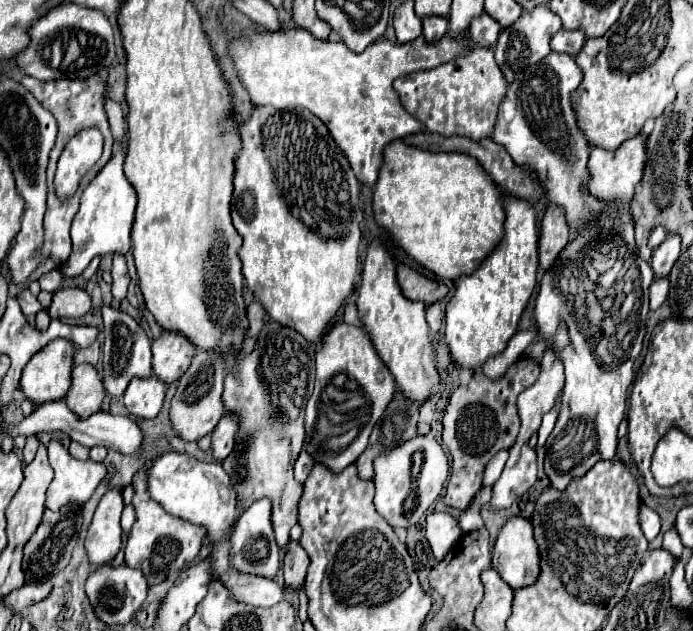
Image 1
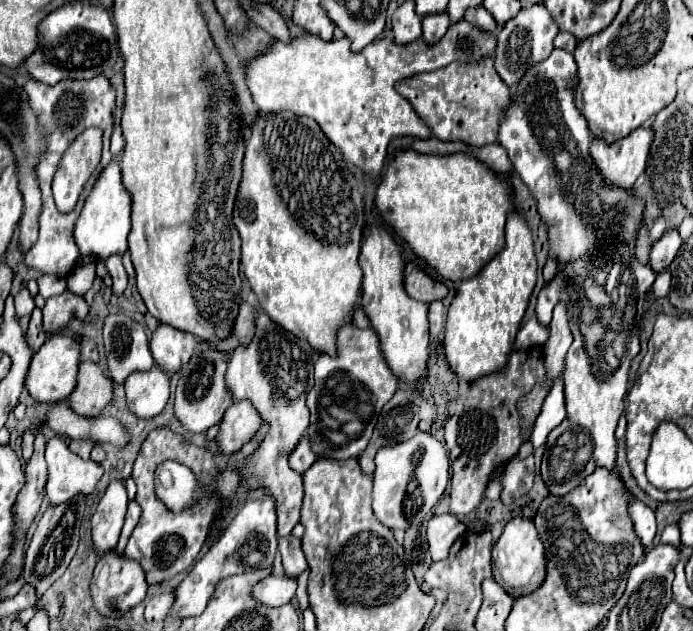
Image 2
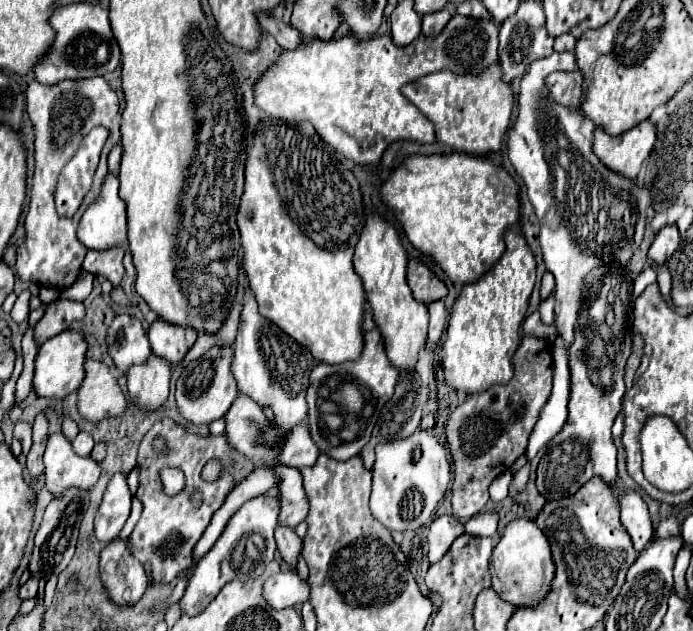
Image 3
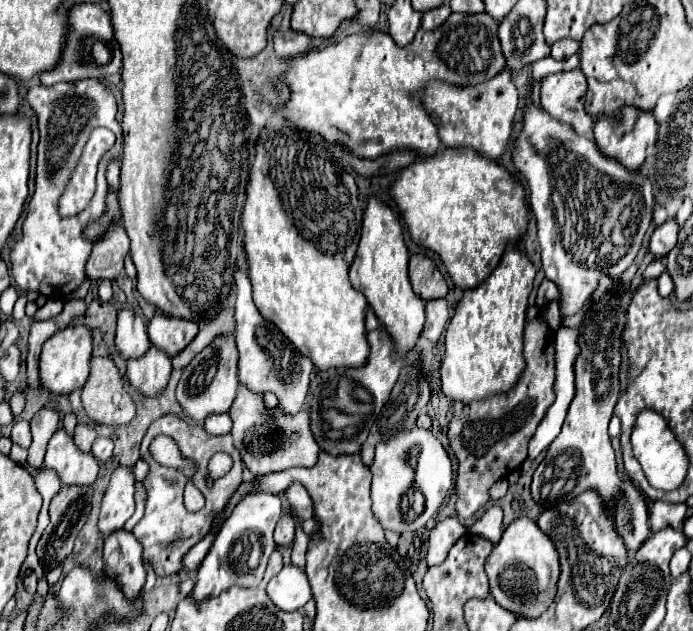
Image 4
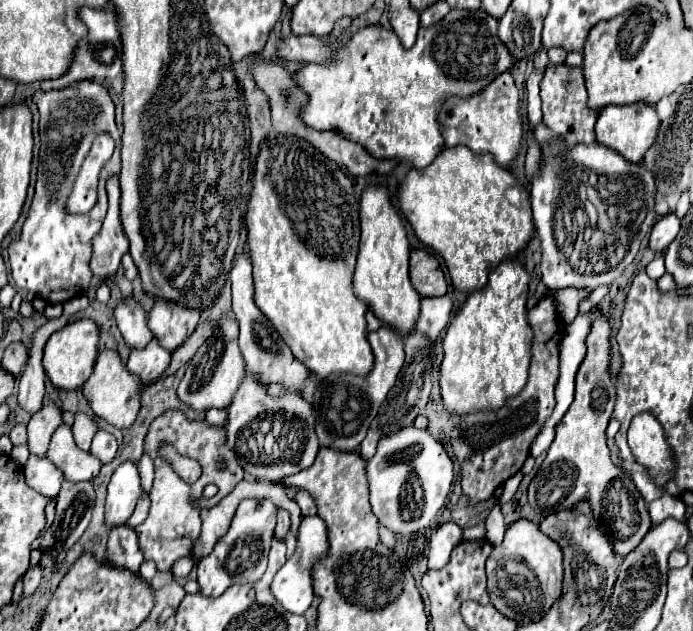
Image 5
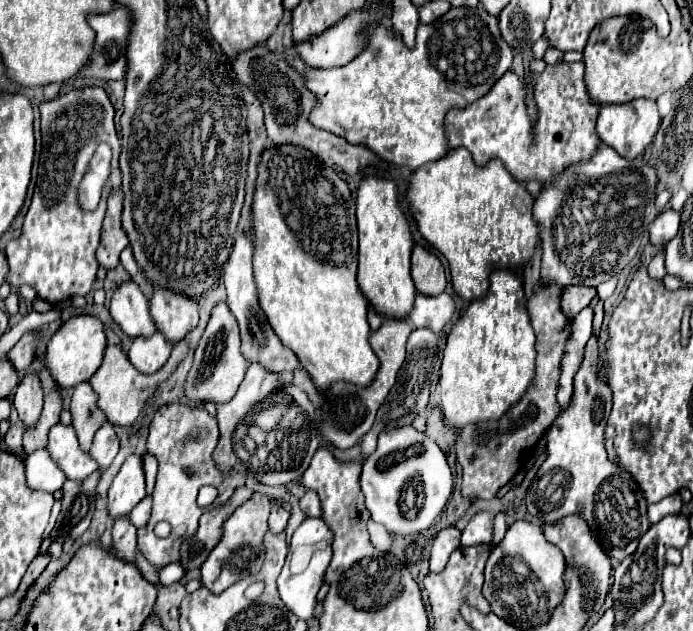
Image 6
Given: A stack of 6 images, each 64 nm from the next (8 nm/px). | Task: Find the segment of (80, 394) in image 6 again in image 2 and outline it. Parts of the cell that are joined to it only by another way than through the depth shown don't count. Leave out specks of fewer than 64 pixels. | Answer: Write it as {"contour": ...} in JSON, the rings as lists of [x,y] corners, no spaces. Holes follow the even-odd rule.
{"contour":[[[72,440],[72,442],[70,442],[70,450],[72,450],[76,456],[80,456],[82,460],[88,460],[88,458],[90,458],[90,450],[92,450],[92,444],[88,444],[88,442],[84,442],[84,440]]]}

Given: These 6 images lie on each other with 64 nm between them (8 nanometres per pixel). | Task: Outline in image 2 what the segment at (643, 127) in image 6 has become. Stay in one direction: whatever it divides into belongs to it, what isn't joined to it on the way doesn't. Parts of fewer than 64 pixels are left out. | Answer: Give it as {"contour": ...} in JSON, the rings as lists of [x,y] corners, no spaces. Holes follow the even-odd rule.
{"contour":[[[638,128],[630,136],[610,146],[602,140],[594,140],[590,146],[590,156],[600,176],[604,178],[604,184],[630,190],[636,178],[646,168],[650,144],[652,144],[652,130]]]}

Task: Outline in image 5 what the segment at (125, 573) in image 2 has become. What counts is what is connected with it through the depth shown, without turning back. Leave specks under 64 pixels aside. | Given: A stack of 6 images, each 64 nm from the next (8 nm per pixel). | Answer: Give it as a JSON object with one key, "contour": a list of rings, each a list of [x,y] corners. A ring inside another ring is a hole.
{"contour":[[[128,526],[114,528],[108,536],[108,546],[106,546],[106,562],[114,568],[124,568],[130,570],[132,574],[140,574],[140,564],[144,556],[138,548],[136,532]]]}

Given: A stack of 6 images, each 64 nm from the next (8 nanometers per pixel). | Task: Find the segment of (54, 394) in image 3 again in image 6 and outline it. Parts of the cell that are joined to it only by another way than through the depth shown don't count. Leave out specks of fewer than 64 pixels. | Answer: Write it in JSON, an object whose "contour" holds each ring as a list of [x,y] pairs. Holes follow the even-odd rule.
{"contour":[[[74,316],[68,322],[64,322],[60,330],[50,338],[46,346],[46,368],[50,370],[50,376],[60,388],[74,388],[76,384],[90,380],[90,376],[102,364],[104,348],[104,324],[94,316]]]}

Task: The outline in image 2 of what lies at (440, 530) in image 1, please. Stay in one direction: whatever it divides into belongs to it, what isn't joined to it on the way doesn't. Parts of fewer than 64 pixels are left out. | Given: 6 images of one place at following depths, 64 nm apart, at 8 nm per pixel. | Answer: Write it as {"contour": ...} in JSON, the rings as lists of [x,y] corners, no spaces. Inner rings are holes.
{"contour":[[[452,514],[432,516],[428,522],[428,532],[426,532],[432,560],[444,560],[454,540],[458,540],[458,536],[464,532],[466,532],[466,524],[462,524],[456,516]]]}

